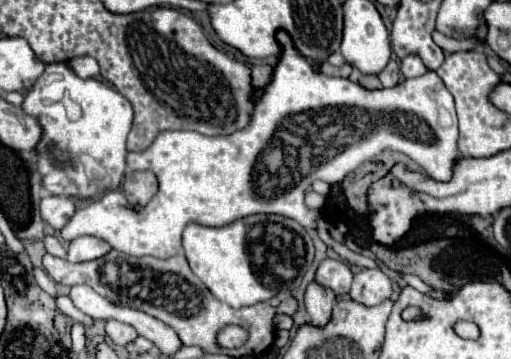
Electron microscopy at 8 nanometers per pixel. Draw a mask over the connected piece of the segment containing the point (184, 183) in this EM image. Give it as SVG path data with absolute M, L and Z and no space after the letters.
M279 30L277 42L283 46L283 54L273 68L271 82L255 100L251 122L243 130L235 130L235 134L229 134L227 138L205 136L193 130L163 130L147 150L127 154L127 166L133 166L133 170L149 168L157 176L159 190L151 202L147 206L131 208L125 197L110 192L97 200L77 199L75 204L82 207L77 208L73 218L61 230L61 236L69 242L79 236L95 236L109 242L113 250L135 258L171 258L179 254L181 234L191 222L217 228L251 214L281 214L297 220L307 230L317 230L319 212L305 210L303 202L305 190L311 182L315 178L341 182L359 164L371 160L385 148L407 154L431 180L449 182L453 178L453 166L463 158L457 150L455 102L435 72L427 72L419 78L407 78L395 88L371 92L349 78L329 78L313 70L309 60L295 50L287 32Z

